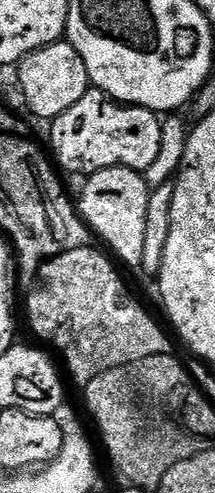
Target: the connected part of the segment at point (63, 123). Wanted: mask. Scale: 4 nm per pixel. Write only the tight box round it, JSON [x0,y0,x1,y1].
[50,87,164,175]

